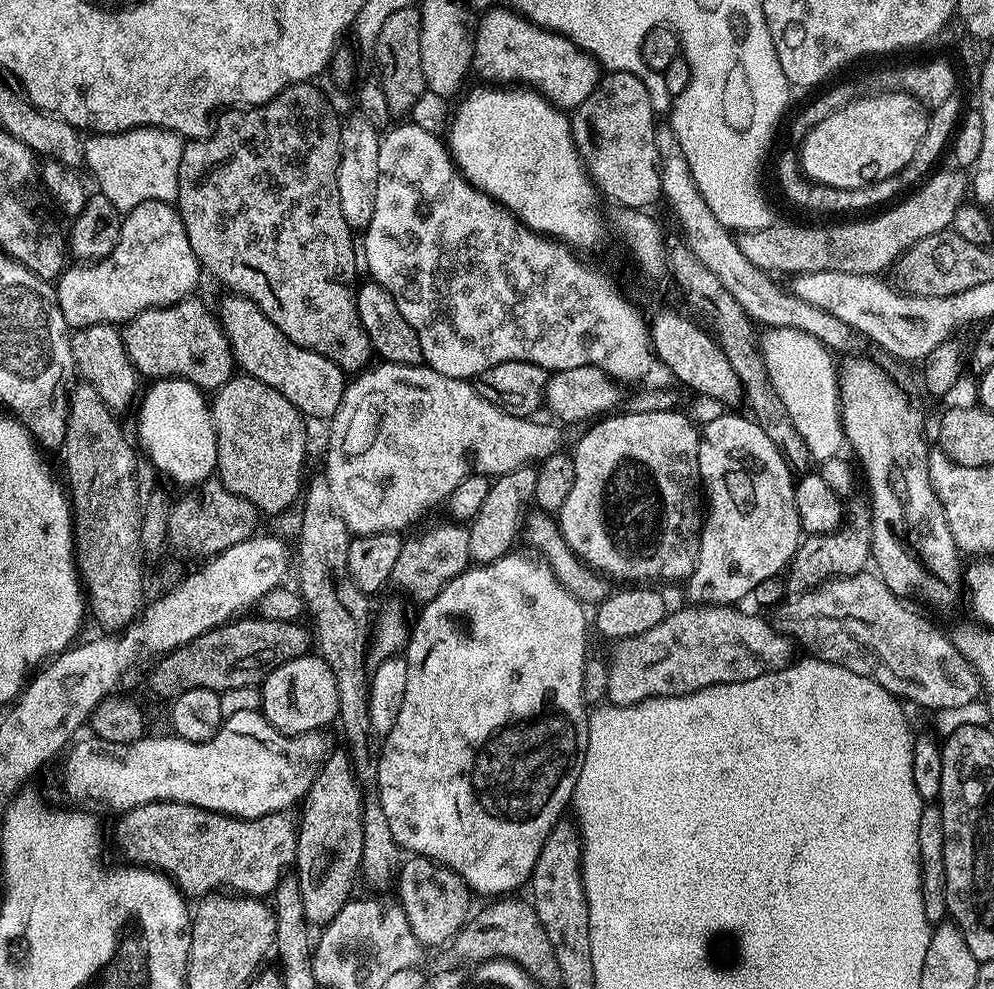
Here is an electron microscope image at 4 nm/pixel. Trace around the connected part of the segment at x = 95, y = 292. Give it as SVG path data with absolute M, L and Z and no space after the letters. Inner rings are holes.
M151 200L134 206L134 210L127 212L120 221L120 237L111 256L76 267L80 268L65 267L54 284L58 306L72 330L95 324L120 326L148 308L166 308L179 300L189 299L202 277L200 259L190 250L190 238L186 238L186 226L179 211L166 200Z

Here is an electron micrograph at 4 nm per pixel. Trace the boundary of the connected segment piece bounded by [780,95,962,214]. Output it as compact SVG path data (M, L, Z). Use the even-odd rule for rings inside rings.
M959 95L951 96L946 98L946 102L935 105L931 109L928 117L928 131L932 134L922 138L918 150L914 150L914 158L910 158L910 162L906 162L906 166L902 166L902 170L898 170L898 174L885 180L879 180L877 184L867 184L861 188L831 188L809 180L807 176L802 174L799 163L792 162L792 164L784 164L780 168L780 188L784 191L785 198L800 208L809 208L812 212L852 212L848 214L863 213L860 212L863 208L877 207L876 209L879 209L881 206L895 201L901 194L907 193L913 186L919 185L933 171L932 163L943 152L946 152L954 136L953 129L959 125L962 119L960 99ZM939 128L941 128L940 136L935 136L935 132Z

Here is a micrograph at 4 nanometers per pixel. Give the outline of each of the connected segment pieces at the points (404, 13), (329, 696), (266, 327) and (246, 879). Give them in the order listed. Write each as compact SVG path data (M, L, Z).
M413 6L394 10L378 33L374 49L376 64L380 67L380 84L386 96L388 110L396 120L407 117L418 98L426 91L422 74L422 50L420 49L420 9Z
M319 654L299 656L282 666L278 666L265 678L260 693L260 703L265 718L273 724L279 732L287 736L297 736L303 732L319 732L327 729L327 724L337 719L340 715L338 710L338 686L330 666Z
M239 294L229 295L229 300L218 308L219 320L228 334L235 363L241 373L266 382L282 394L305 418L331 421L344 397L346 374L334 362L322 358L314 350L300 348L266 314L258 310L252 300Z
M156 800L123 813L119 817L116 838L121 850L132 859L129 861L154 867L171 876L180 891L189 897L202 898L219 889L216 887L220 884L228 884L239 893L262 898L273 893L285 870L295 863L299 817L292 813L291 809L284 809L244 819L223 812L206 811L193 804Z

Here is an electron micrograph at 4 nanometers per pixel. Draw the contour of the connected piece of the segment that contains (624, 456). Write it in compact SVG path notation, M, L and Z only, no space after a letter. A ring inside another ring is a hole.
M679 410L670 412L647 412L646 414L630 414L621 411L620 416L608 414L597 419L592 429L576 444L574 451L574 486L566 497L566 502L560 507L558 513L558 527L564 543L583 558L593 568L601 570L609 577L618 576L626 582L658 580L687 581L696 569L698 550L700 549L700 530L702 527L702 481L698 470L698 446L700 445L701 429L694 423L691 415L684 416Z

